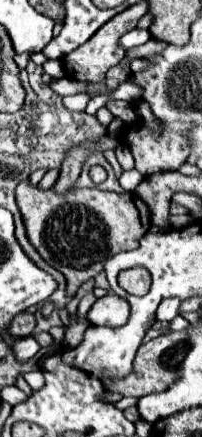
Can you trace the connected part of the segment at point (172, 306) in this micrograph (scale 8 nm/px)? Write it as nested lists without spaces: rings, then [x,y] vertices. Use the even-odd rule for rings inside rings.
[[[177,297],[175,299],[165,299],[157,309],[157,319],[169,323],[175,315],[179,315],[179,305],[181,305],[181,299],[177,299]]]

